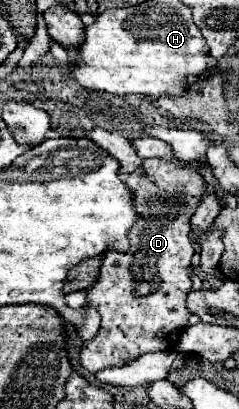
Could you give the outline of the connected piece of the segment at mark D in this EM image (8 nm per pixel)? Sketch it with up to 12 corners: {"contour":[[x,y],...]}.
{"contour":[[147,158],[129,174],[141,220],[105,252],[101,314],[81,366],[175,348],[189,320],[189,220],[215,192]]}

